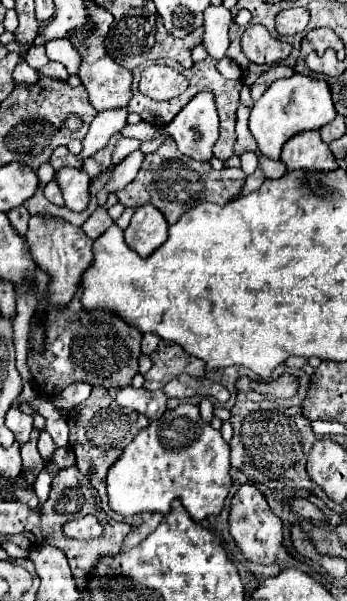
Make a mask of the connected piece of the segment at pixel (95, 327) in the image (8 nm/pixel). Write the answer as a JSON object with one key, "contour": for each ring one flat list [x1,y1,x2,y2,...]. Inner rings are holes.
{"contour":[[76,293,68,307,52,311,50,319,42,321,42,325,46,327,46,355,54,359,44,359,42,353,28,353,28,367,42,397,58,395,66,385,76,381,92,387,120,389,130,385,138,373,142,333,104,309,84,309,80,293]]}

